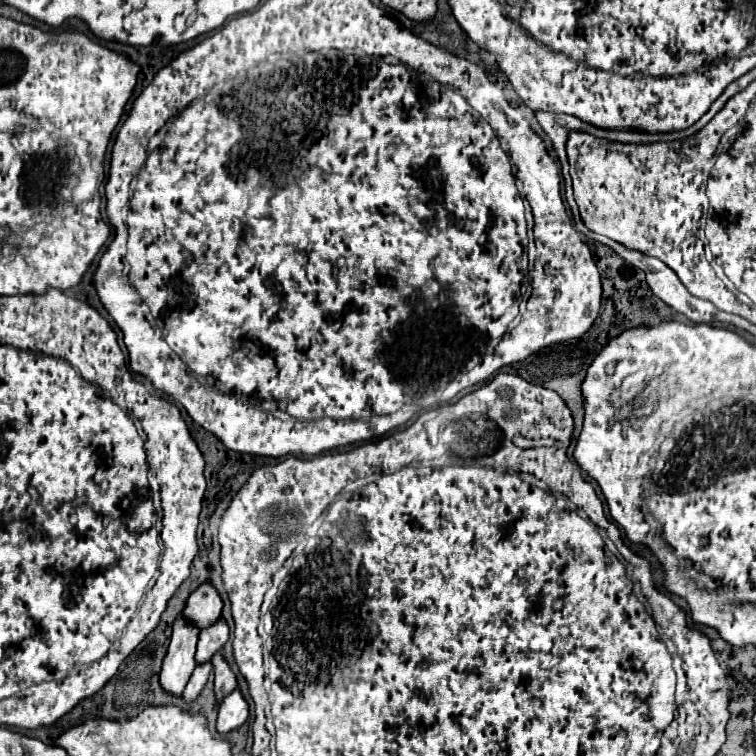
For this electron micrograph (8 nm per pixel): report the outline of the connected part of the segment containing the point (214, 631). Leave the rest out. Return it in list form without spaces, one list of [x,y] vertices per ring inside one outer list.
[[[219,618],[219,622],[215,622],[215,626],[207,626],[207,630],[201,630],[195,660],[209,662],[211,656],[223,648],[227,638],[229,638],[229,626],[227,626],[225,618]]]

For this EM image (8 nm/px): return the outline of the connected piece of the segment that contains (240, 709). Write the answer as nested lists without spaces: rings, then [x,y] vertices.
[[[233,690],[227,698],[223,698],[221,708],[219,708],[219,718],[217,718],[217,730],[221,734],[229,734],[231,730],[239,728],[249,716],[249,704],[243,698],[241,690]]]

